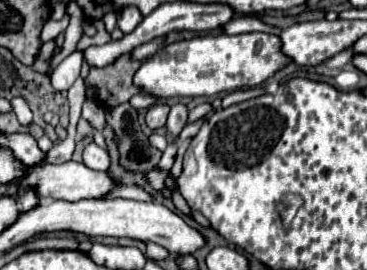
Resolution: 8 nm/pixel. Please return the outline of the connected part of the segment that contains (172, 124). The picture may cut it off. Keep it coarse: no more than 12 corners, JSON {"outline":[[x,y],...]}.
{"outline":[[171,106],[167,132],[179,138],[187,124],[187,106]]}

